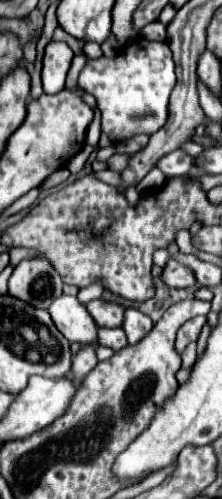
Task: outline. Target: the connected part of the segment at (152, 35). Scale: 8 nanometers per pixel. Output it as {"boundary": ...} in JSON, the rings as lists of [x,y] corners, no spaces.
{"boundary":[[[151,22],[147,28],[141,30],[141,34],[145,38],[149,38],[149,40],[165,40],[167,30],[165,30],[165,26],[161,22]]]}

